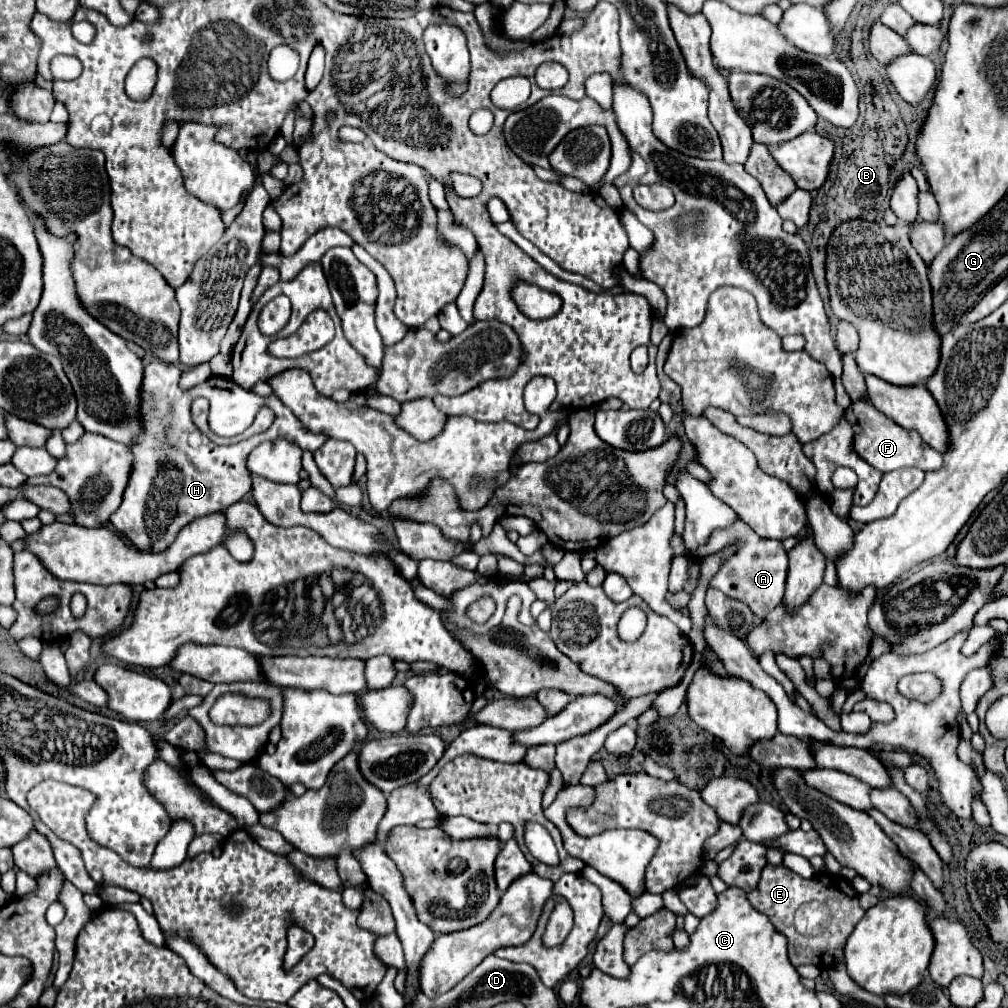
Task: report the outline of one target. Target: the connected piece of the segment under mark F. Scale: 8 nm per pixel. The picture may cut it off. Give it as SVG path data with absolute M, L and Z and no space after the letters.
M851 401L851 405L845 411L845 421L853 427L853 451L881 473L889 473L901 467L917 467L923 471L935 471L943 463L941 453L929 447L915 431L901 429L899 425L895 425L891 419L881 415L875 407L871 407L865 401Z

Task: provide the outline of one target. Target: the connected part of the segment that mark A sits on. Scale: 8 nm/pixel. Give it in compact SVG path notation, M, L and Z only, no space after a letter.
M735 519L735 523L727 525L725 529L717 529L711 533L709 541L705 545L701 545L693 555L689 553L689 581L685 585L685 593L687 595L693 595L697 583L699 583L699 575L701 575L701 563L703 559L727 549L735 545L735 553L731 557L727 557L717 575L709 581L709 587L715 587L719 591L723 591L727 597L733 597L733 599L739 599L743 603L747 603L753 611L755 617L763 619L769 611L773 611L781 597L783 597L783 591L785 591L785 575L787 575L787 551L783 549L781 541L777 539L761 539L747 523L743 523L741 519Z

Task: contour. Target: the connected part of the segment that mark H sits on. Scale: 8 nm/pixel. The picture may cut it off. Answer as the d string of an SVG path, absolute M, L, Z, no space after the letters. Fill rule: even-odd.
M151 361L145 365L145 379L143 379L143 387L141 387L141 415L145 415L145 427L149 427L149 439L141 439L141 443L137 443L135 447L131 447L135 461L133 461L133 475L129 479L129 485L125 489L123 495L123 503L119 505L119 509L111 515L111 525L115 527L115 531L119 531L125 539L129 539L129 543L139 549L139 551L151 551L151 553L163 553L177 537L177 533L191 523L195 517L203 517L209 515L213 511L225 511L227 507L235 505L237 501L243 499L243 495L247 495L251 491L251 473L247 469L247 455L263 441L273 441L277 437L285 437L293 443L297 443L301 449L309 449L309 451L317 451L327 439L329 435L325 433L313 433L309 431L295 415L293 411L289 411L289 407L285 407L275 395L269 397L259 397L251 391L245 391L241 387L237 387L237 383L233 383L233 379L227 377L209 377L207 381L191 387L189 391L183 391L179 387L179 375L181 369L177 365L169 365L163 361ZM197 397L207 397L207 399L225 399L225 407L241 407L241 403L249 405L249 407L261 407L267 405L273 409L275 413L275 421L273 425L259 433L249 437L247 441L239 441L235 445L229 447L219 447L215 443L211 443L191 421L191 401Z

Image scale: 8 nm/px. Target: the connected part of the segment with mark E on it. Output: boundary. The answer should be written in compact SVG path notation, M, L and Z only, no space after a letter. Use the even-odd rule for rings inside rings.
M767 865L763 869L757 889L747 893L749 903L759 913L767 915L773 927L789 939L789 961L793 963L793 967L799 967L803 963L811 963L817 967L833 967L843 961L843 945L851 935L851 931L855 929L855 923L865 915L865 911L859 907L857 897L859 895L845 879L837 879L831 875L815 875L813 879L803 879L793 871L789 871L785 865ZM811 901L827 903L829 907L829 921L821 927L819 935L803 935L797 933L793 927L795 911Z

